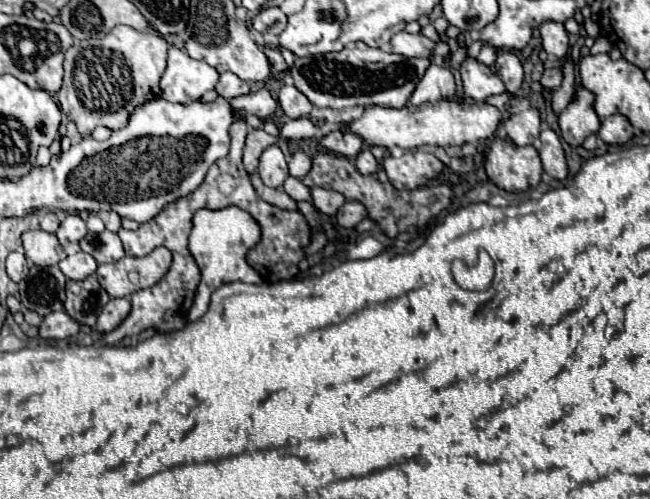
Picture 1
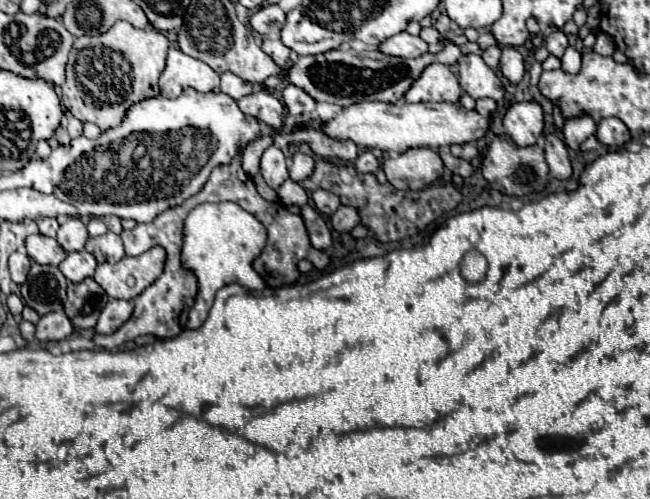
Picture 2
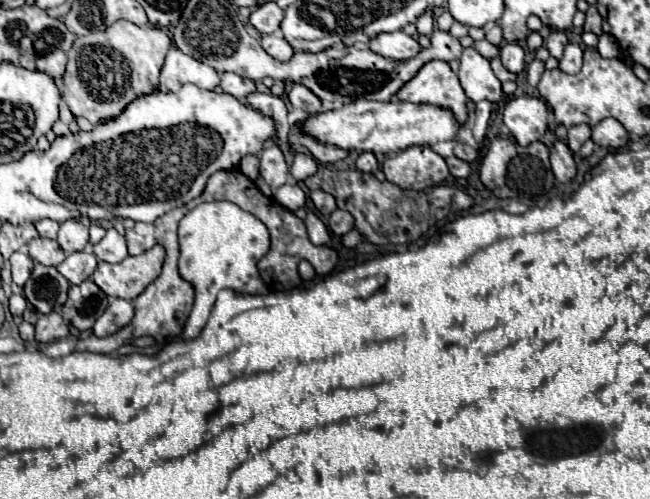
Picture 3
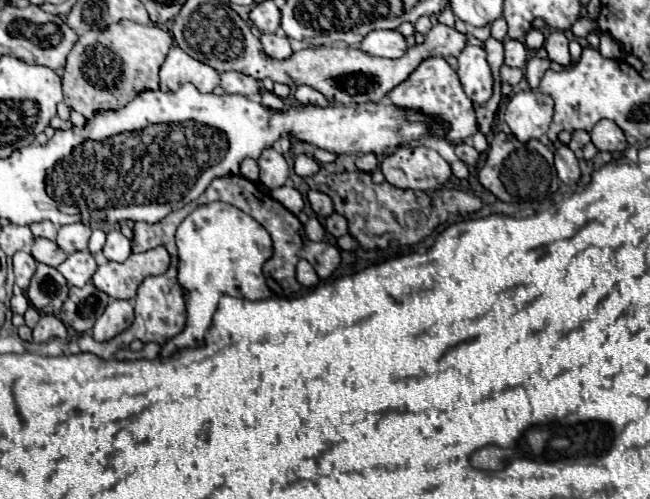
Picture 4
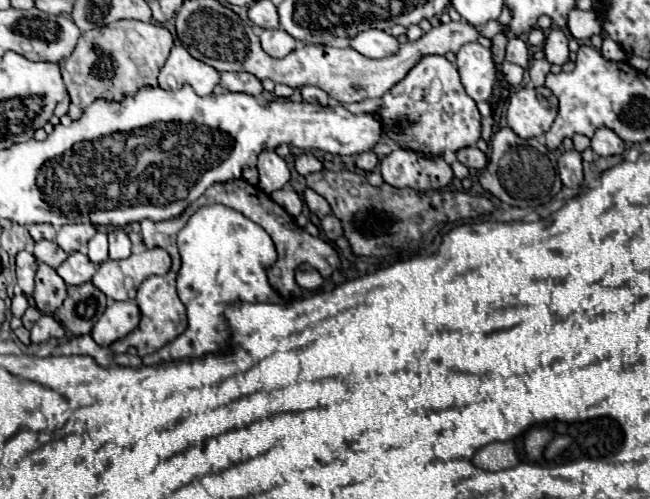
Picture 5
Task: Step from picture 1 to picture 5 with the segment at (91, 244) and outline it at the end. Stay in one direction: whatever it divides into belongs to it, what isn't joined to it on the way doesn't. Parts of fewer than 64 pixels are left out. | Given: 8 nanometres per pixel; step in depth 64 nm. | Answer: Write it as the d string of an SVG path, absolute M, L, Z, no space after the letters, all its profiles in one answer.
M114 230L108 234L108 256L110 260L124 260L132 254L130 238L124 230Z

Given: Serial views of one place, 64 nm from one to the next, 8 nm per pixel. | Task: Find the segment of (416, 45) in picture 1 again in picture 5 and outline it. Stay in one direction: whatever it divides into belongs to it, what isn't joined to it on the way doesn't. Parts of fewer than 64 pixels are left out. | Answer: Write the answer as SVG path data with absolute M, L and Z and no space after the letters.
M384 30L360 32L354 38L350 38L350 46L368 58L384 58L400 50L398 38L394 38L390 32Z

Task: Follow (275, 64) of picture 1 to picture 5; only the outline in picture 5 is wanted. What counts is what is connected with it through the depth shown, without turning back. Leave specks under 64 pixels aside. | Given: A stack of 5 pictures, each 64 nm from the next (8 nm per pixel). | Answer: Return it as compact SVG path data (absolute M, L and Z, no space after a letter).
M280 28L278 30L262 30L260 42L262 42L264 52L270 54L272 58L284 58L296 48L296 40Z

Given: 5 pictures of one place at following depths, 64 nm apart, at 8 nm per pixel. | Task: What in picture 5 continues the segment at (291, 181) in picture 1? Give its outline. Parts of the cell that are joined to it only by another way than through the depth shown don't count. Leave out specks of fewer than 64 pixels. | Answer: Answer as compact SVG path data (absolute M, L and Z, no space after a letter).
M286 188L286 190L276 190L276 192L272 192L270 194L272 196L272 200L274 202L278 202L290 216L298 216L300 212L302 212L302 200L300 200L300 196L294 192L294 190L290 190L290 188Z

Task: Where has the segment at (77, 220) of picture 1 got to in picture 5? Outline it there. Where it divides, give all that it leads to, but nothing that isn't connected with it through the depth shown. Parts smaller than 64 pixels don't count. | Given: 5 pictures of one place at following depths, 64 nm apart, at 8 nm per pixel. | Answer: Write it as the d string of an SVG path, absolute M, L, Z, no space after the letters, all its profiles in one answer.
M72 224L72 226L62 226L56 236L56 244L66 252L86 252L88 250L88 240L96 234L96 228L92 224Z

